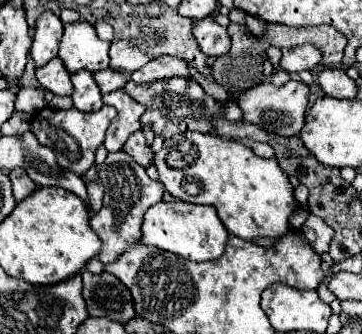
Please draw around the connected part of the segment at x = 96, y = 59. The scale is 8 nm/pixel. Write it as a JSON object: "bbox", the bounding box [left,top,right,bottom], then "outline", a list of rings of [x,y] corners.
{"bbox":[58,21,110,73],"outline":[[[78,21],[64,25],[64,37],[60,41],[58,57],[64,61],[70,73],[78,73],[82,69],[96,73],[108,67],[108,49],[110,43],[100,41],[90,23]]]}

